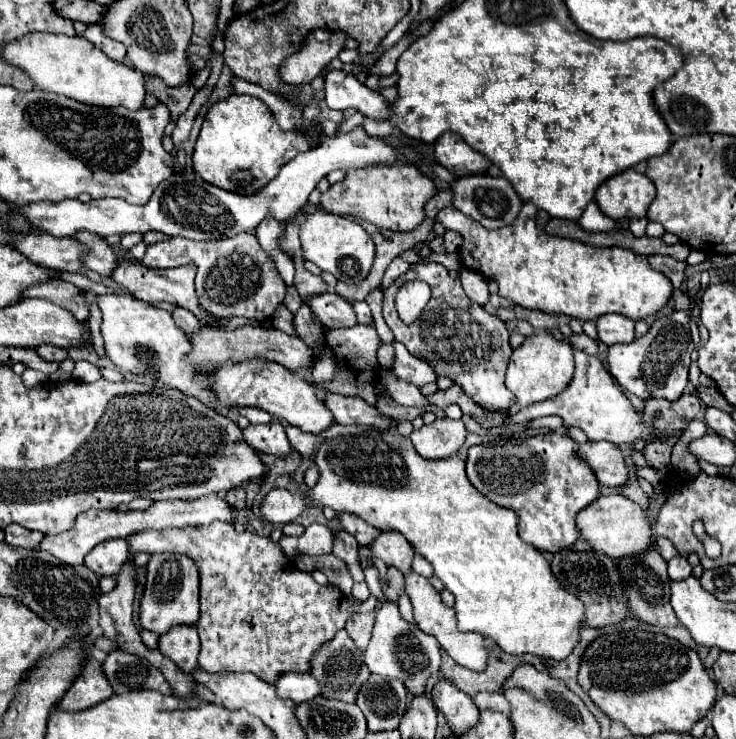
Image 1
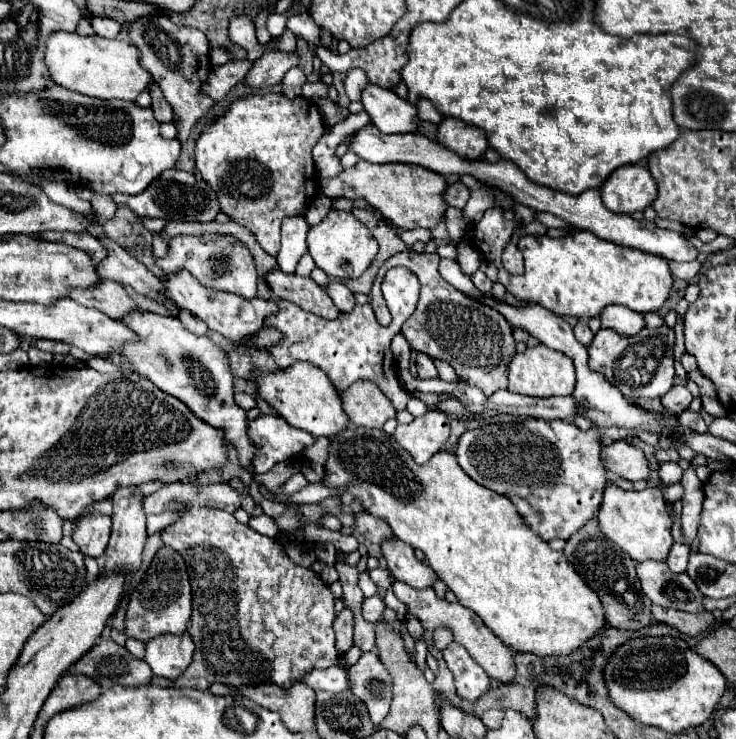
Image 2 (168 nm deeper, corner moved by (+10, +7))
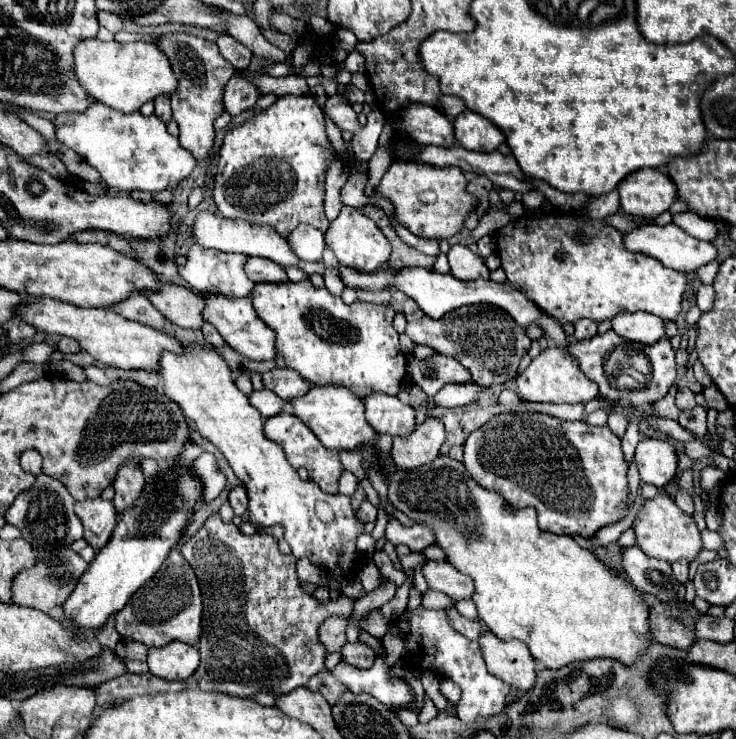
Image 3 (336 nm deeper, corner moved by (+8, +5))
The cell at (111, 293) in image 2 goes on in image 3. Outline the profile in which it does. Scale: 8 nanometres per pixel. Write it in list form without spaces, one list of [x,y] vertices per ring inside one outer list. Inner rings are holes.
[[[136,292],[136,296],[128,296],[128,300],[120,300],[120,304],[112,304],[108,308],[112,312],[118,312],[120,316],[134,320],[134,322],[140,322],[144,326],[158,328],[158,330],[164,328],[164,316],[140,292]]]

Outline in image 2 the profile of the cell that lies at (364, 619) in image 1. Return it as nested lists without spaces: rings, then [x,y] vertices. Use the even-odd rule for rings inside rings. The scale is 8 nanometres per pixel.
[[[344,608],[334,618],[334,634],[336,634],[336,648],[338,652],[346,652],[352,646],[352,630],[354,630],[354,616],[348,608]]]

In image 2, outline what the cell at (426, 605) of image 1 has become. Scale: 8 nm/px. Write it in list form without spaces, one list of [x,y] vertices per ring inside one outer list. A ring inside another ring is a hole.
[[[394,582],[392,590],[400,602],[406,604],[408,612],[422,622],[426,630],[434,630],[436,626],[450,626],[454,632],[454,640],[462,642],[466,646],[468,654],[486,670],[486,674],[498,682],[514,682],[516,678],[516,662],[514,662],[514,650],[510,650],[506,644],[502,644],[488,628],[486,624],[470,610],[464,608],[462,604],[450,604],[444,602],[434,594],[434,590],[414,590],[412,586],[406,586],[406,582]]]

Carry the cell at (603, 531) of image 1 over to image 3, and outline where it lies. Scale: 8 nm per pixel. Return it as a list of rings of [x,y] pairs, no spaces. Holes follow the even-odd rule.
[[[660,492],[656,494],[654,498],[650,500],[644,500],[642,508],[638,510],[636,518],[634,518],[634,524],[632,524],[632,530],[636,534],[636,546],[642,548],[642,552],[650,558],[660,558],[660,560],[666,560],[666,562],[674,562],[674,560],[688,560],[692,562],[696,558],[696,554],[700,552],[702,548],[702,540],[700,540],[700,530],[696,528],[694,524],[694,518],[684,514],[676,502]]]

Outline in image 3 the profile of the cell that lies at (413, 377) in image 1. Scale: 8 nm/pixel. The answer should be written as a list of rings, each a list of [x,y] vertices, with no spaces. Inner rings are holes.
[[[434,354],[430,360],[412,360],[410,372],[414,382],[426,392],[426,396],[432,400],[436,392],[446,384],[466,384],[470,382],[470,372],[456,362],[454,358]]]

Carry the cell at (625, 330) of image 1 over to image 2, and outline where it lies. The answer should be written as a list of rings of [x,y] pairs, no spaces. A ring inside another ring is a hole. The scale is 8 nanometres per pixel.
[[[606,306],[600,320],[602,328],[612,328],[622,336],[636,336],[644,328],[644,314],[628,310],[626,306]]]

